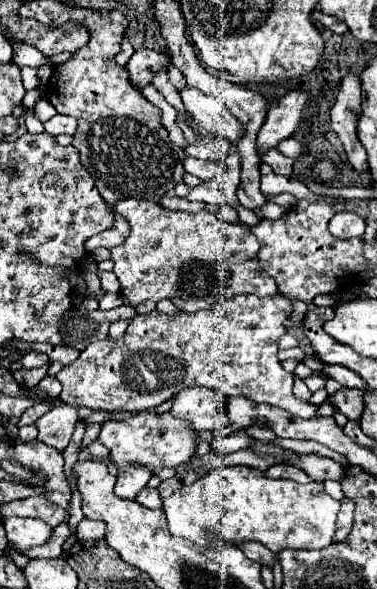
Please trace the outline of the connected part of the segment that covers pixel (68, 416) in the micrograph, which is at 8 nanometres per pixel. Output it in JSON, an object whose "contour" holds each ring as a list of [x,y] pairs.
{"contour":[[[70,405],[52,407],[46,415],[42,415],[36,421],[38,427],[38,439],[42,443],[48,443],[50,447],[64,451],[70,443],[70,437],[74,433],[74,427],[78,423],[78,409]]]}

